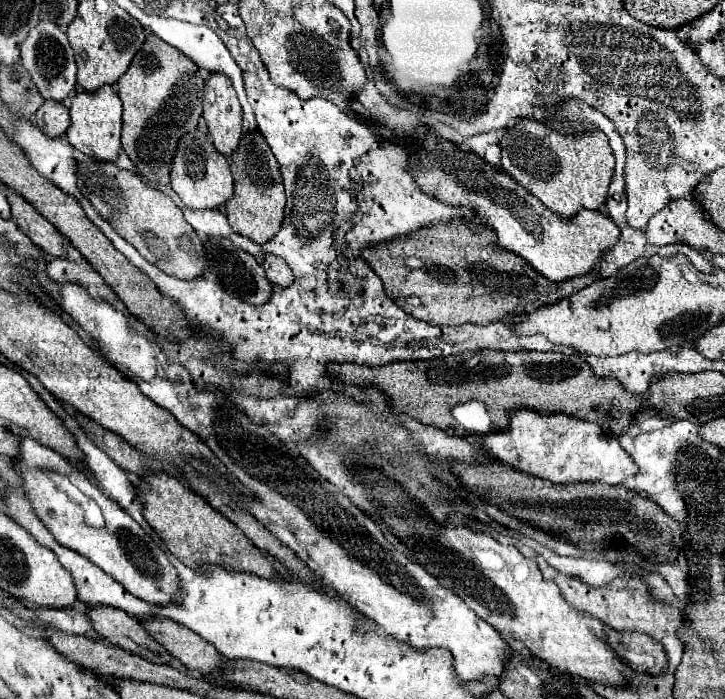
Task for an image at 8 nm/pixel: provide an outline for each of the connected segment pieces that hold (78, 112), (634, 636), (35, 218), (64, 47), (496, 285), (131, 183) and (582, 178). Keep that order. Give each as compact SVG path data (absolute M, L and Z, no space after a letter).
M102 86L100 92L74 92L70 98L72 124L66 132L70 144L82 154L96 160L114 160L120 152L120 130L122 130L122 102L112 86Z
M610 630L606 634L606 642L624 662L628 662L636 670L642 668L642 672L660 674L666 668L666 654L662 644L648 634L640 634L640 632L624 634Z
M2 184L2 190L12 206L12 218L18 224L18 228L44 252L52 256L66 256L68 250L58 230L42 214L38 214L36 208L26 198L22 198L20 194L16 194L12 188L4 184Z
M40 20L28 32L28 38L22 42L20 50L22 50L22 64L30 72L32 82L40 90L42 98L62 102L66 96L70 96L70 92L74 92L74 86L76 86L76 62L74 62L72 48L70 48L68 38L62 32L62 28L56 28L56 24L52 24L48 20Z
M466 220L438 222L434 226L412 232L406 238L394 238L392 242L376 244L372 248L366 248L362 258L366 258L366 262L374 268L374 272L382 278L388 296L392 296L404 310L408 310L408 314L430 324L502 322L514 316L530 314L546 304L556 302L558 298L566 298L598 278L598 274L592 272L580 278L570 278L568 282L546 282L544 276L538 276L536 270L532 270L532 266L528 266L516 254L502 250L492 240L484 240L480 236L476 240L476 222Z
M76 162L78 190L98 214L130 242L150 264L182 280L196 278L206 268L206 252L198 234L184 220L182 210L164 192L150 188L140 174L116 168L112 162Z
M520 118L518 124L504 130L500 148L504 170L556 214L570 218L580 208L598 210L600 204L606 202L608 184L614 174L614 156L602 130L592 126L574 136L572 132L556 130L546 122Z

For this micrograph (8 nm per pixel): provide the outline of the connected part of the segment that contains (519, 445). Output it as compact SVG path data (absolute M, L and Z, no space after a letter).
M516 410L510 414L508 432L492 432L482 436L480 444L500 462L554 484L622 484L628 476L638 472L636 462L626 454L618 438L608 438L598 424L582 422L564 414L542 416L532 410Z

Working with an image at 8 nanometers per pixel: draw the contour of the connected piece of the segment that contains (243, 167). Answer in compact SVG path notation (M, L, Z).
M258 130L246 132L240 138L238 150L232 154L232 176L234 176L234 196L226 202L226 216L234 232L264 244L268 238L272 238L282 224L284 218L284 184L280 176L280 164L276 162L272 150L268 148L268 142L264 142L264 136L260 136Z

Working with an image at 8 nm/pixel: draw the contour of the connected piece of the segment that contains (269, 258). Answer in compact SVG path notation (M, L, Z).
M264 254L262 268L272 284L276 284L276 286L292 284L292 270L282 258L276 258L274 254Z

